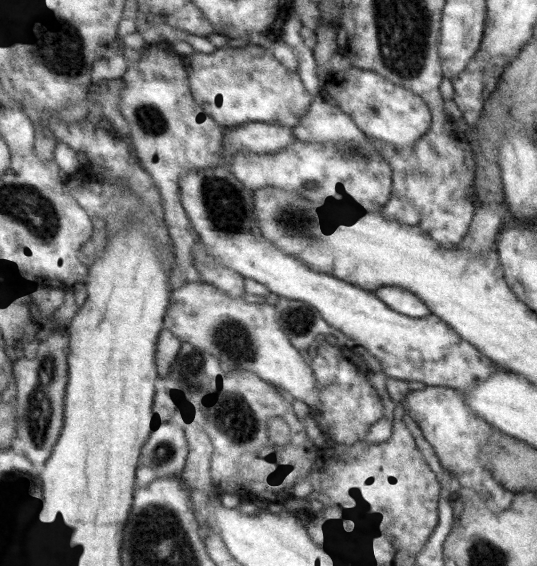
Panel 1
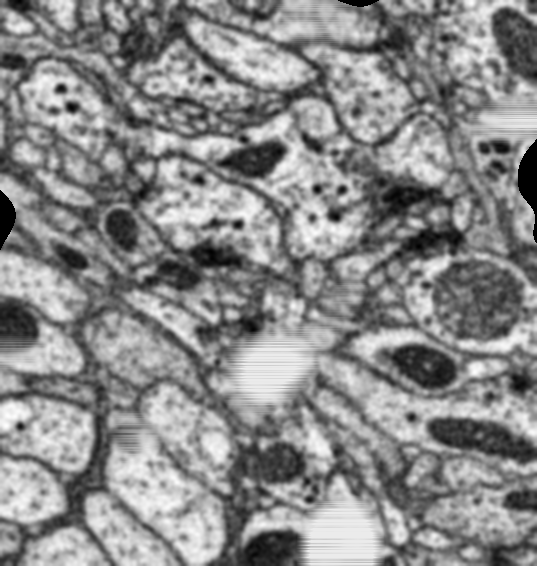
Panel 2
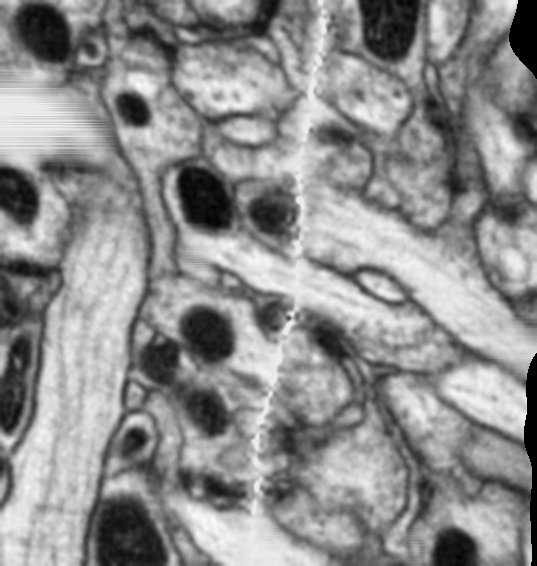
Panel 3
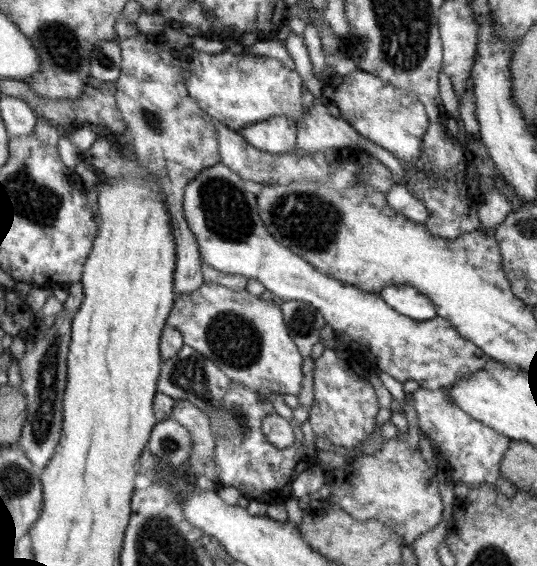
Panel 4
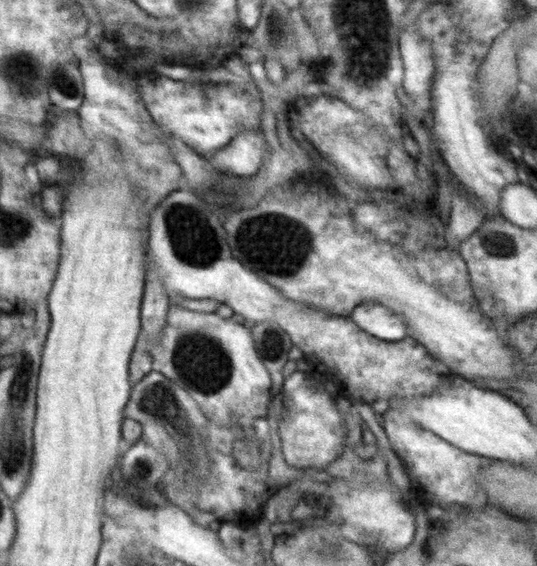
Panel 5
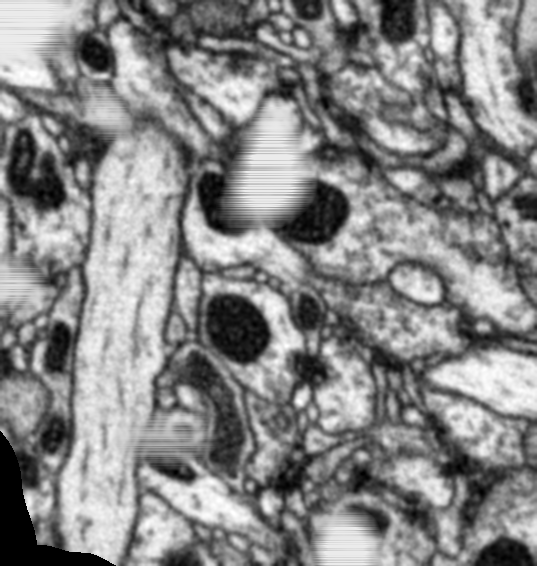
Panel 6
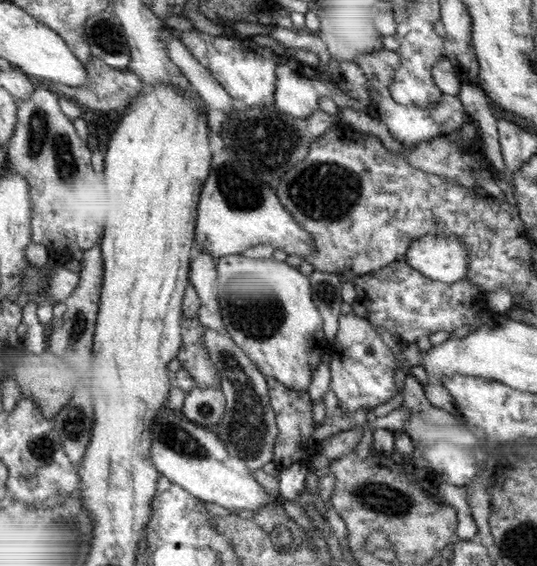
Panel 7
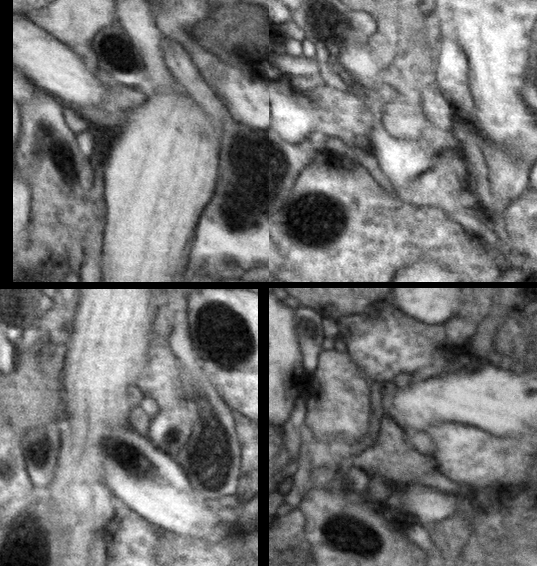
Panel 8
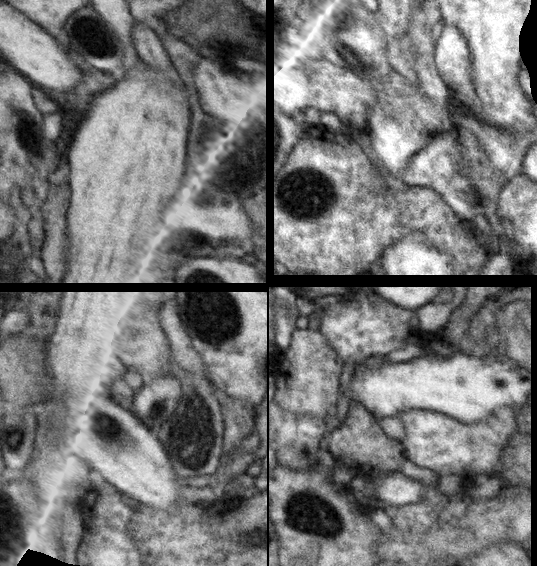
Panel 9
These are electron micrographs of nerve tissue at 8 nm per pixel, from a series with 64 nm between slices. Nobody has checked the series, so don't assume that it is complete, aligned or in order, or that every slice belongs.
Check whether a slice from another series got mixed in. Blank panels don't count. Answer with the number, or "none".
2

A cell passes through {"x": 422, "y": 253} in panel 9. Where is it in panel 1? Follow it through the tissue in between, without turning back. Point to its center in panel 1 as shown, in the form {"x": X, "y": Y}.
{"x": 393, "y": 297}

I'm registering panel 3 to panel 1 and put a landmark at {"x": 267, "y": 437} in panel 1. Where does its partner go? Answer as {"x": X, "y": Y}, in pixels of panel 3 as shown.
{"x": 239, "y": 430}

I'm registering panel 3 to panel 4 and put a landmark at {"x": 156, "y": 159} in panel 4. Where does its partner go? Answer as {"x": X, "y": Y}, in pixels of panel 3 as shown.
{"x": 137, "y": 148}

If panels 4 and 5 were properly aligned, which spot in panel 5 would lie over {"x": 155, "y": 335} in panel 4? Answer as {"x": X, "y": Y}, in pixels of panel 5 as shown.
{"x": 123, "y": 361}

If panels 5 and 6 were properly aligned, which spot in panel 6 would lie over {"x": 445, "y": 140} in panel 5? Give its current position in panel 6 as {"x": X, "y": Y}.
{"x": 476, "y": 103}

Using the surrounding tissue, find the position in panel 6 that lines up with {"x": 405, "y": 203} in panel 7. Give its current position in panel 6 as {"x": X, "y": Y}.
{"x": 390, "y": 224}

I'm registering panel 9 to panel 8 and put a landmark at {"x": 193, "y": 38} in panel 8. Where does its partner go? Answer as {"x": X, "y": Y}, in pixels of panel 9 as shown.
{"x": 165, "y": 26}

